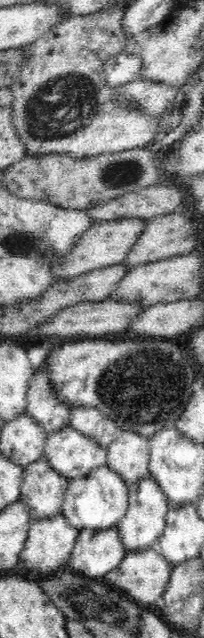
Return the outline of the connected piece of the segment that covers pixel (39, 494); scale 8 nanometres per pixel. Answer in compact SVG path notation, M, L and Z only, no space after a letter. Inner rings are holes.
M41 456L24 468L19 499L29 507L31 518L51 518L61 513L67 489L68 479Z

